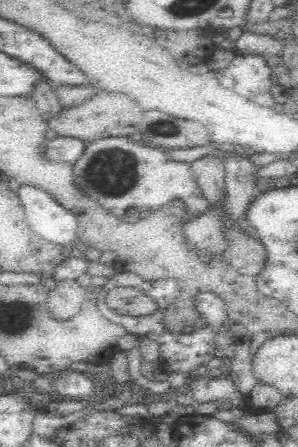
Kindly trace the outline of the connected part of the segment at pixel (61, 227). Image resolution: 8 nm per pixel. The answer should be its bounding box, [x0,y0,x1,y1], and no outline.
[19,186,77,246]

